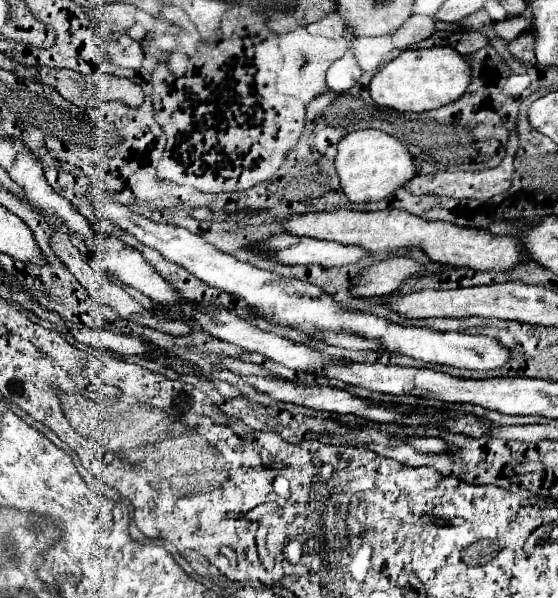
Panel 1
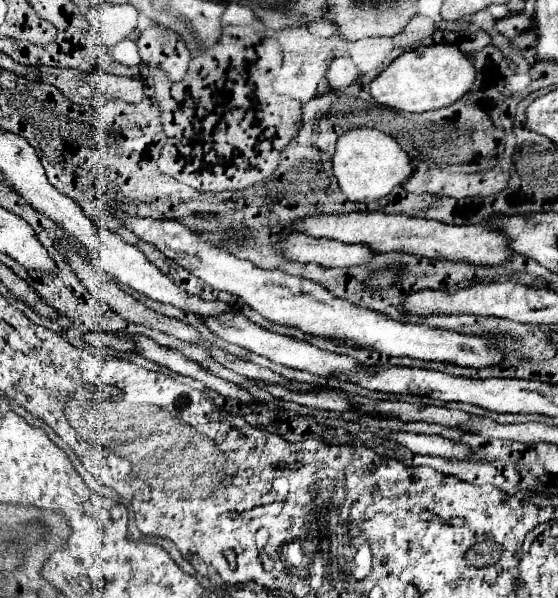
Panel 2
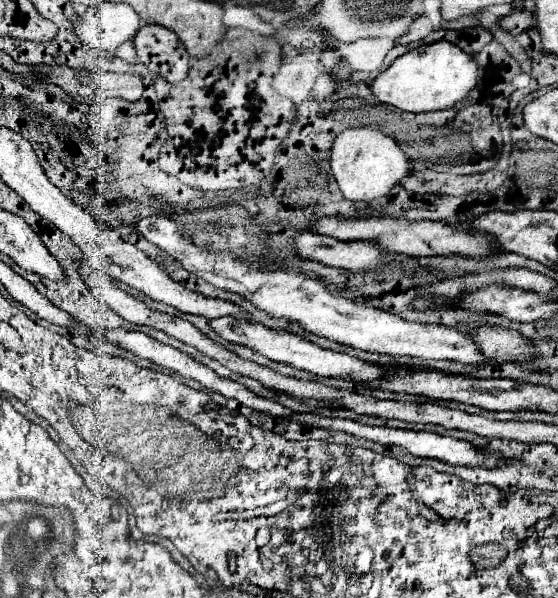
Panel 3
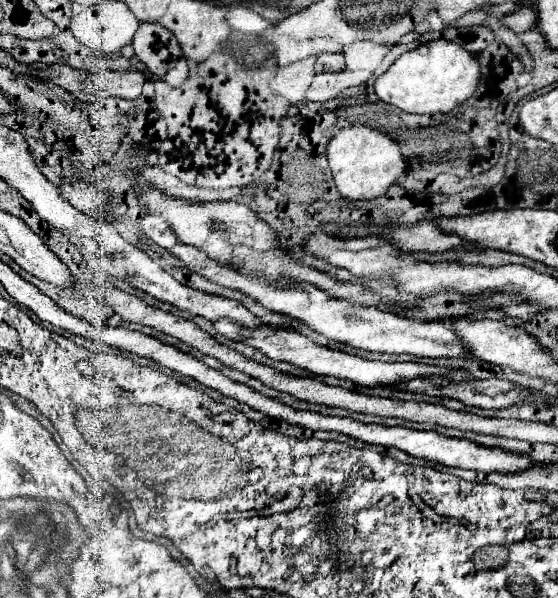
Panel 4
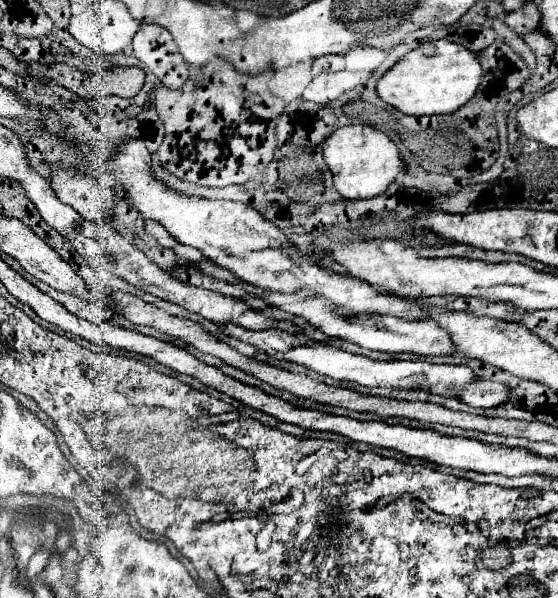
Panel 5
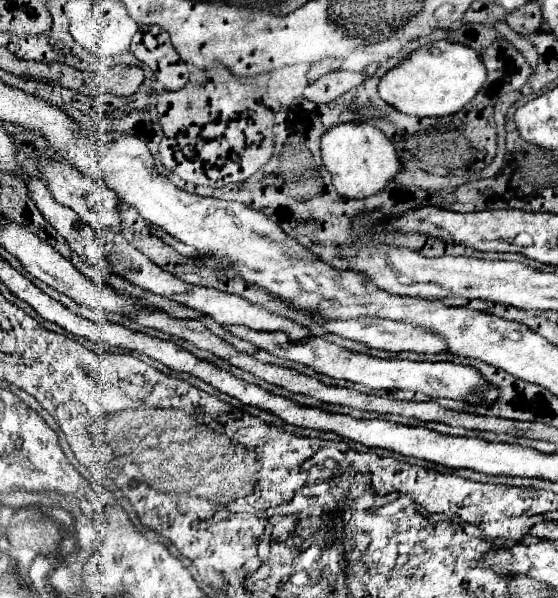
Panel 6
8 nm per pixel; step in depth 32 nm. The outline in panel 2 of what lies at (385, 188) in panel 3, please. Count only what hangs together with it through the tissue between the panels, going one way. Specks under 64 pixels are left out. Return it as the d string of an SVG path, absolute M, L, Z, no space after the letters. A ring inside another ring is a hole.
M356 128L336 140L332 168L340 190L350 202L374 202L390 194L394 186L402 184L402 180L412 174L412 160L392 136L374 128Z

